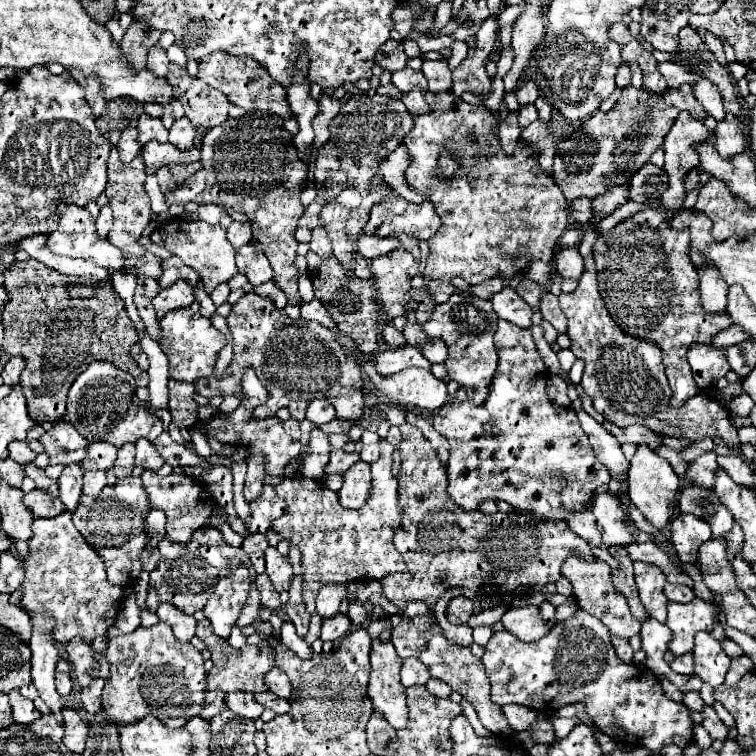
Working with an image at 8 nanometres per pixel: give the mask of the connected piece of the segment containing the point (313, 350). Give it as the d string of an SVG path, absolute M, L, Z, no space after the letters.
M247 292L245 296L241 296L229 316L227 316L227 324L231 328L233 334L233 360L229 364L229 368L225 370L225 374L241 374L245 366L253 366L257 376L261 378L261 382L267 386L269 390L269 400L253 410L251 420L263 420L263 418L271 418L275 416L275 412L283 406L287 406L291 400L329 400L335 406L337 418L343 420L359 420L363 414L363 392L361 388L357 388L357 384L361 384L361 368L355 364L353 358L349 358L343 348L335 342L335 334L311 320L303 320L303 318L289 318L283 310L275 308L273 302L257 296L255 292Z

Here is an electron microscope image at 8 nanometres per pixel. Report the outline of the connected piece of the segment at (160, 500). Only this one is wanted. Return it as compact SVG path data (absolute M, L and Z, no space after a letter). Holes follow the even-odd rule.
M145 470L141 474L141 480L143 480L143 486L147 490L151 508L159 508L165 512L165 516L167 516L167 538L173 542L185 542L185 540L189 540L193 530L205 528L205 526L217 526L223 518L227 518L227 514L219 508L219 504L215 500L205 498L199 492L199 488L195 488L193 478L189 478L189 476L173 476L173 474L159 476L153 470ZM209 506L211 506L211 518L205 516Z

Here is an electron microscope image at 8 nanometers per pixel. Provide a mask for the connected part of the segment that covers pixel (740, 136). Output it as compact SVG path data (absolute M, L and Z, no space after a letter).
M727 114L725 120L721 120L717 124L717 128L713 130L715 136L715 150L723 156L735 156L737 152L745 150L747 144L747 136L745 136L745 124L741 118Z

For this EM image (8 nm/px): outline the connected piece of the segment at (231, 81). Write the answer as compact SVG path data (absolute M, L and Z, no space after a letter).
M213 52L213 56L207 56L199 62L199 78L209 86L221 90L235 106L241 106L245 110L267 110L281 118L293 116L285 100L285 88L281 88L281 84L277 84L269 76L269 72L265 72L265 68L261 68L249 56L225 56L225 52Z

